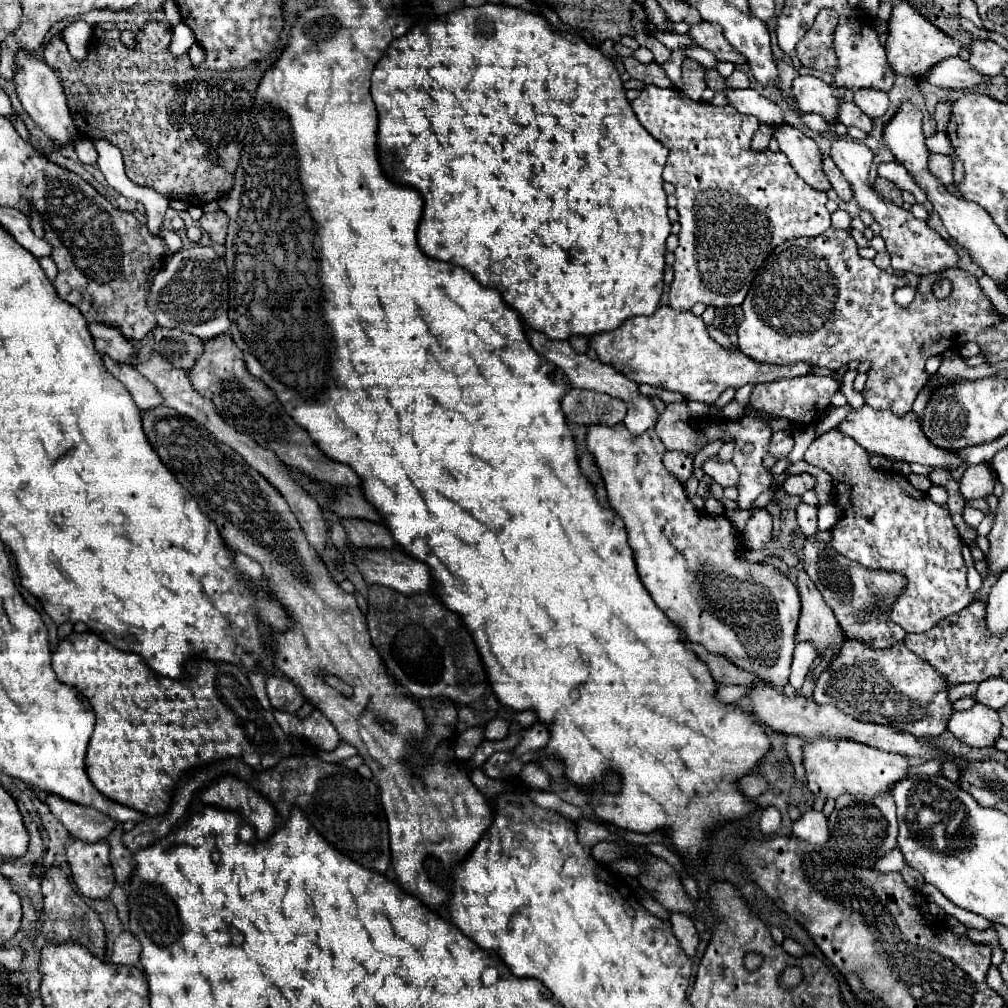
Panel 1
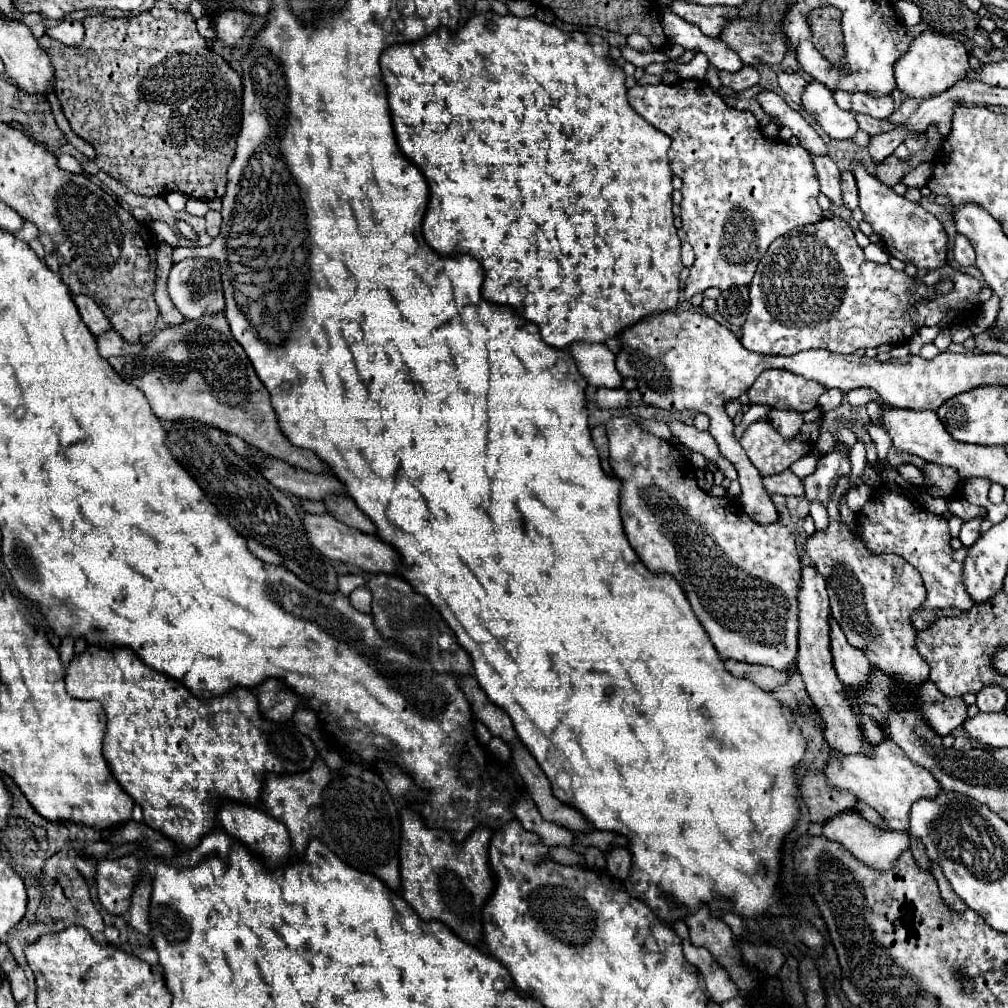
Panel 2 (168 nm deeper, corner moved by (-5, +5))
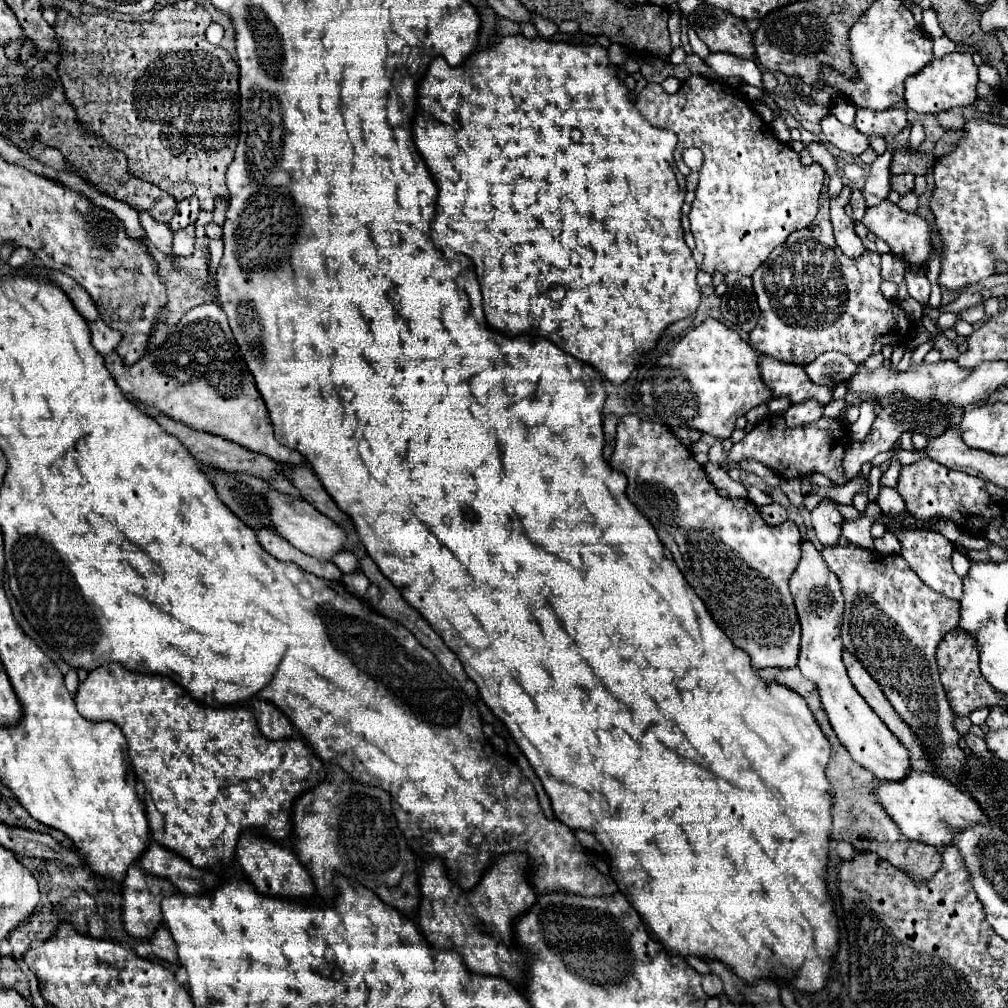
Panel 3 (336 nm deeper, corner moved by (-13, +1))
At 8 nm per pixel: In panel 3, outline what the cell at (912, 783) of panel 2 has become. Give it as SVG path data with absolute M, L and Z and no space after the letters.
M911 771L907 775L907 779L899 781L899 783L881 781L873 793L877 795L877 801L883 805L887 815L899 825L901 833L907 839L921 841L925 845L933 845L933 847L945 845L947 847L953 843L955 833L961 833L967 827L989 823L989 819L983 815L983 811L973 801L973 797L959 791L953 783L949 783L947 779L937 777L937 775Z

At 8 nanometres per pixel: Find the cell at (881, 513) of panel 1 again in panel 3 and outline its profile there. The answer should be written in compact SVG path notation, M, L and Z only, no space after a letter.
M889 529L889 533L893 533L901 541L901 545L903 545L901 555L905 557L909 567L919 575L919 579L925 585L929 585L937 593L943 593L945 597L961 599L963 581L961 581L961 577L957 577L957 573L953 571L953 565L951 565L951 555L953 555L951 541L947 541L941 533L933 533L933 531L913 531L913 529L895 531L895 529Z

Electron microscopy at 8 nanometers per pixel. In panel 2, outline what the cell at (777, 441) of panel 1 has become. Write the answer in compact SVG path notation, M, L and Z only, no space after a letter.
M771 409L771 413L767 417L769 417L771 425L781 433L783 439L793 439L803 425L803 415L797 413L797 411Z

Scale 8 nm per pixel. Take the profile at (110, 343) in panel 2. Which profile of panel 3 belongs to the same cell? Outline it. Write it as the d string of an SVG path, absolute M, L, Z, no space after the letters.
M97 317L95 321L89 321L87 325L89 325L89 331L91 331L91 335L93 335L93 347L95 347L101 355L113 353L115 347L119 345L119 341L121 341L119 331L113 331L111 327L107 327L101 317Z

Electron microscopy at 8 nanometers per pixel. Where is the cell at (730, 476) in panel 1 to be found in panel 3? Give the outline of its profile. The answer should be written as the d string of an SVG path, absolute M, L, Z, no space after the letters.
M747 487L747 491L749 491L749 499L751 499L757 507L759 507L759 505L769 505L769 503L773 503L771 495L767 495L767 493L759 491L757 487Z

